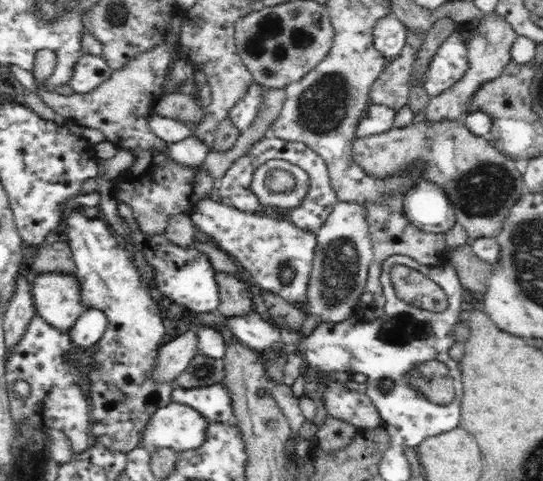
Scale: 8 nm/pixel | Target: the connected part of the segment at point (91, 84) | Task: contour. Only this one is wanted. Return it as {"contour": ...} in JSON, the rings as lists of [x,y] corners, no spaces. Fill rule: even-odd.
{"contour":[[[84,53],[76,67],[76,74],[70,85],[75,93],[90,93],[98,89],[102,83],[105,83],[113,77],[113,70],[102,56]]]}

